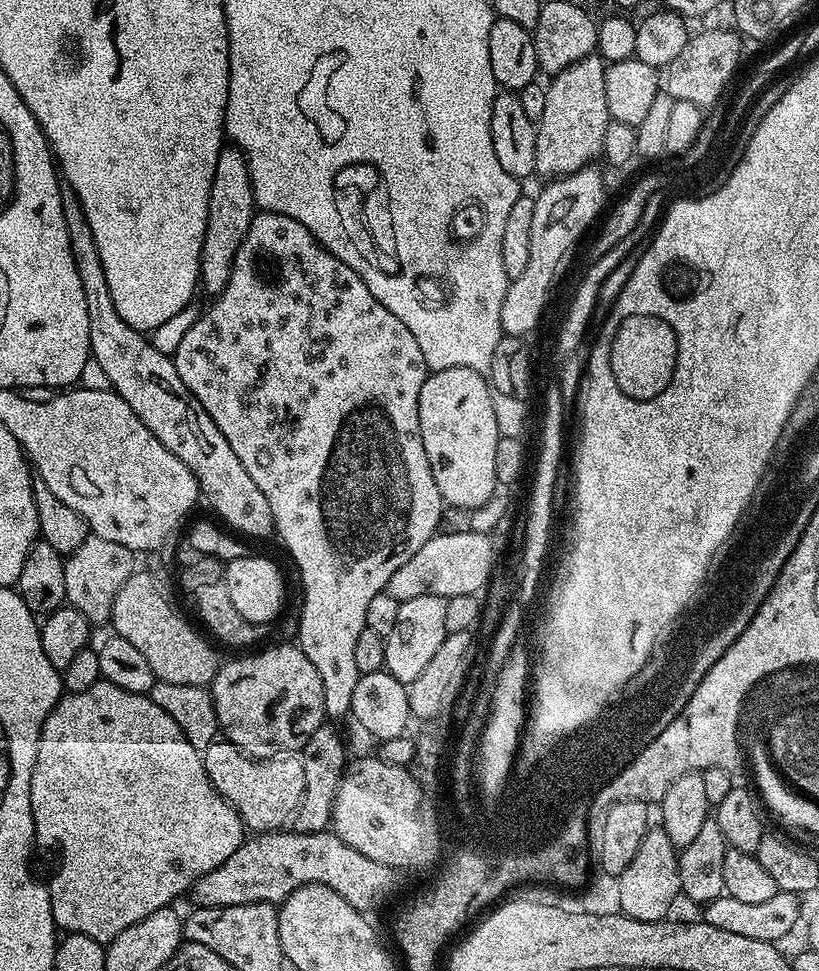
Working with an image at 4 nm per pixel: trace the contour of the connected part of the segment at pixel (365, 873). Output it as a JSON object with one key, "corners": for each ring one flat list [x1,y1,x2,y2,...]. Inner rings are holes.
{"corners":[[277,830,275,832,261,832,245,839,244,843,222,862,210,874,202,874,190,889,193,905,196,908,229,908,242,906,243,903,268,903,280,906,288,895,299,887,307,884,321,884,340,894,346,902,357,908,359,912,372,914,375,908,380,908,396,892,397,869,382,866,382,862,374,862,374,858,366,858,366,854,358,854,354,846,346,846,342,838,338,838,331,830,302,834,291,830]]}

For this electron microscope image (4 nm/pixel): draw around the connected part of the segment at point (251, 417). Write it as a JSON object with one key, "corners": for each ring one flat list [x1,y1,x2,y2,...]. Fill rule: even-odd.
{"corners":[[257,211,250,222,250,230,234,258,234,266,230,270,230,278,220,295,211,301,212,305,185,330,176,344,174,359,178,378,186,382,190,394,202,402,206,414,214,418,214,426,222,430,226,442,230,442,230,450,238,454,238,462,246,466,246,474,254,478,258,490,266,494,266,502,270,502,270,510,276,516,275,535,280,535,282,543,288,547,296,568,300,571,300,580,304,583,304,609,300,612,300,640,298,647,314,662,314,670,318,670,318,678,322,678,324,691,324,711,329,717,348,716,352,711,351,698,354,688,361,676,357,664,354,663,354,645,358,642,358,634,362,634,366,622,366,605,374,594,385,591,390,582,390,574,402,566,402,562,414,558,431,536,437,535,440,527,440,516,446,507,440,497,438,486,434,482,434,474,430,470,430,462,426,458,426,446,422,446,420,423,418,422,418,398,422,394,424,381,430,375,426,366,426,358,422,358,422,350,414,339,414,334,406,330,403,322,398,322,382,302,370,294,366,282,346,262,342,262,334,254,330,254,302,226,302,222,294,222,286,214],[256,260,273,260,276,273,272,280,264,280,260,273,260,264]]}

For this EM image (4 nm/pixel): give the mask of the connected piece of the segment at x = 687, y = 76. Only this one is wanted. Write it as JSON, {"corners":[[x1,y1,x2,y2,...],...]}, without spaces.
{"corners":[[731,27,728,28,712,28,709,32,698,33,697,36,695,33,688,39,686,46,678,49,675,58,668,63,662,80,663,91,669,92,673,100,694,102,705,110,721,103,720,95,727,90,728,83,740,64,742,43,741,37]]}

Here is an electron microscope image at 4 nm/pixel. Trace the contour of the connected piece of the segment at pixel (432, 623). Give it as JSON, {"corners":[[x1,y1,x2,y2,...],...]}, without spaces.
{"corners":[[422,594,418,598,401,600,398,606,398,619,394,622,394,630,389,636,384,637,386,646,386,658,384,668,398,680,407,686,426,670,430,658,438,654,438,646,442,646,444,639,448,637,446,630,446,599,434,594]]}

